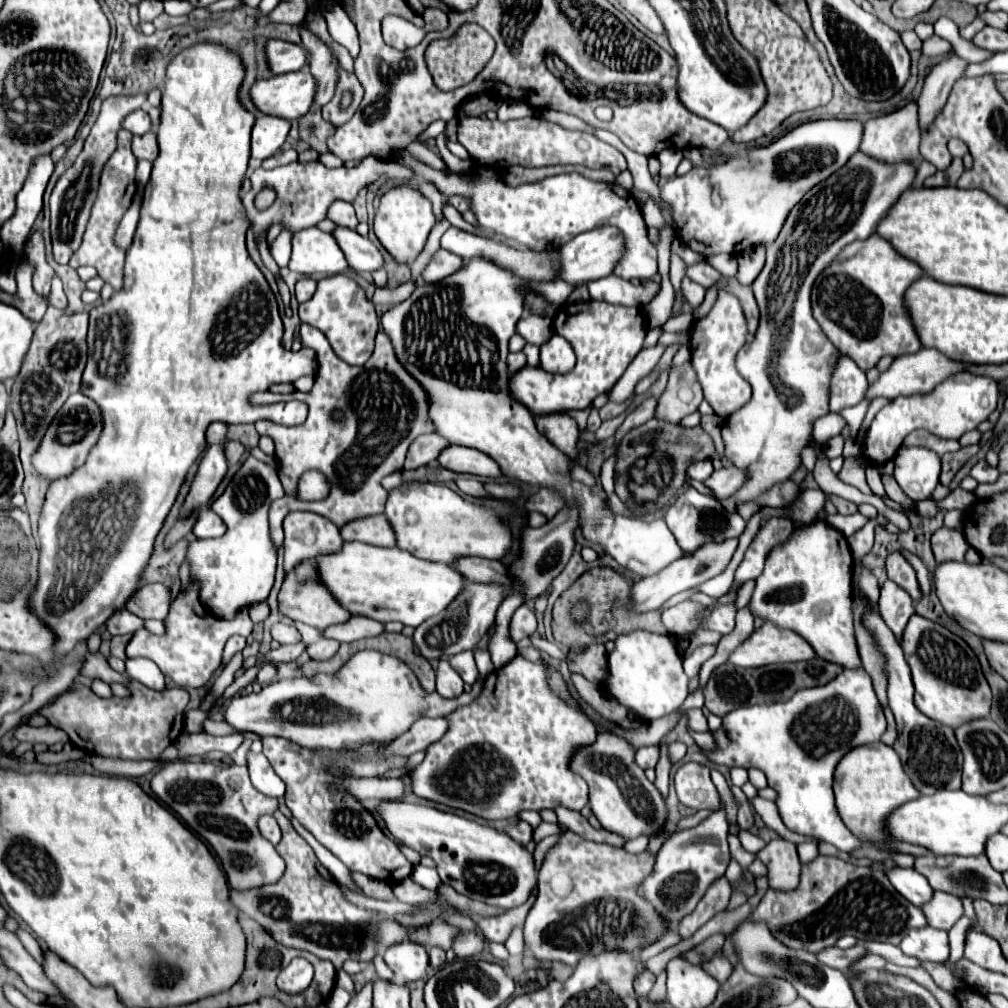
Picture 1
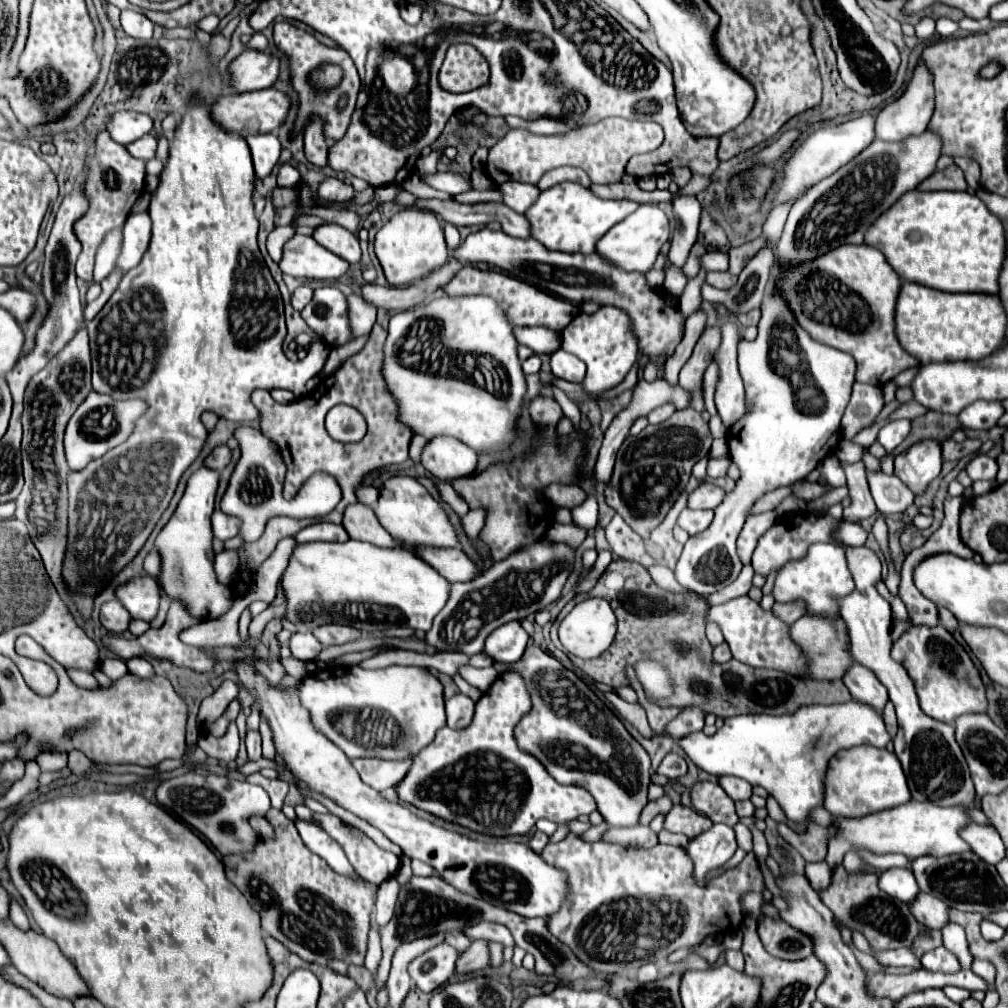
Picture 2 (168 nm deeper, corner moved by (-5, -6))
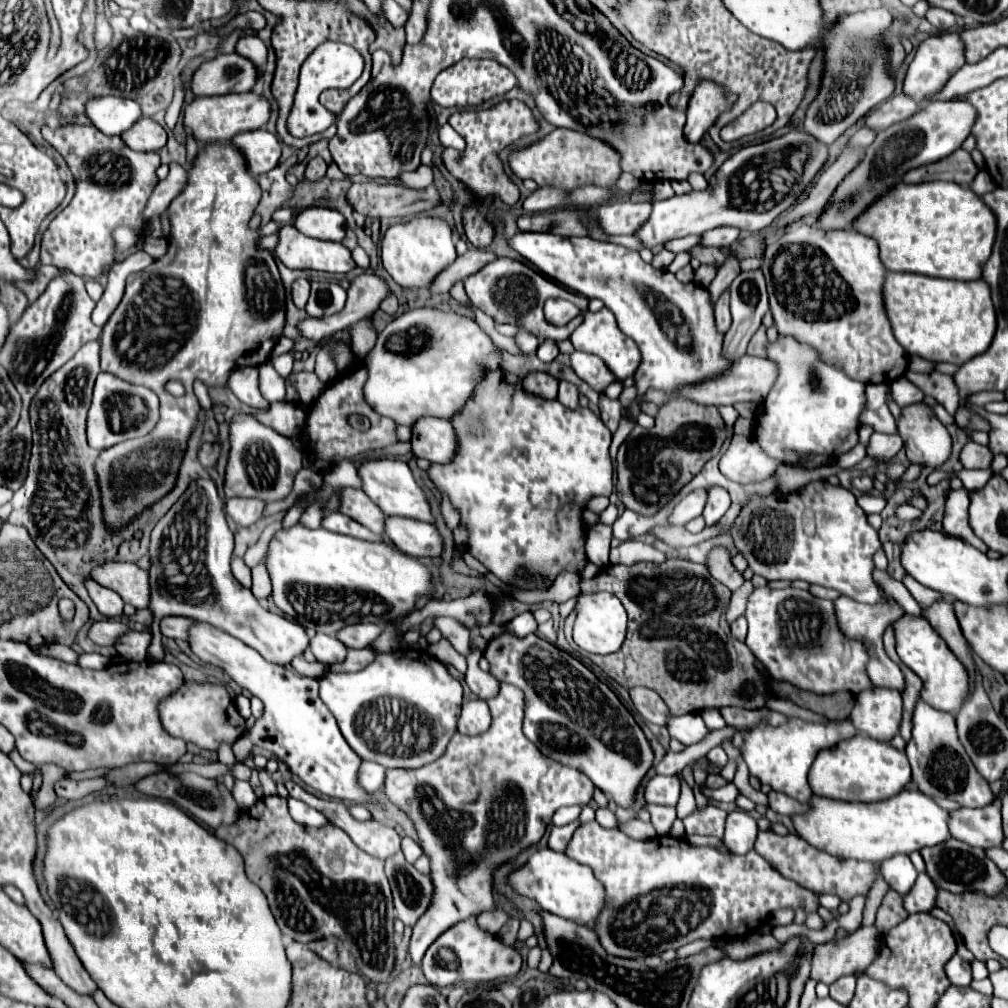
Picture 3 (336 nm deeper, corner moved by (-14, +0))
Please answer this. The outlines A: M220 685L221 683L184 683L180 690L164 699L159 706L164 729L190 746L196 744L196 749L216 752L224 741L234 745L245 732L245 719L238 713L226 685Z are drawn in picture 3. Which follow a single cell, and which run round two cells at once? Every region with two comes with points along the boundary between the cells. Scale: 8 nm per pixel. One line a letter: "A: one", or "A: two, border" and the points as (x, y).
A: one

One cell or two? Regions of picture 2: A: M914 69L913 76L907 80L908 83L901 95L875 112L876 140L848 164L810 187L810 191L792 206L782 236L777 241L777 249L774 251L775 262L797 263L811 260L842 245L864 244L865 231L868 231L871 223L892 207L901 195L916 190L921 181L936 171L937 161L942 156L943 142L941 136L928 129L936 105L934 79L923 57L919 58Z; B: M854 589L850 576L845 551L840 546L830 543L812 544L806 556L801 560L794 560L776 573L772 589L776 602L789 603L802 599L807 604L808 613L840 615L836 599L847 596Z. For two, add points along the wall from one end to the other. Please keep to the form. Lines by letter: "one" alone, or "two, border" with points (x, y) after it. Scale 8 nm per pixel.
A: two, border (927, 129), (918, 134), (908, 135), (903, 139), (876, 139)
B: one

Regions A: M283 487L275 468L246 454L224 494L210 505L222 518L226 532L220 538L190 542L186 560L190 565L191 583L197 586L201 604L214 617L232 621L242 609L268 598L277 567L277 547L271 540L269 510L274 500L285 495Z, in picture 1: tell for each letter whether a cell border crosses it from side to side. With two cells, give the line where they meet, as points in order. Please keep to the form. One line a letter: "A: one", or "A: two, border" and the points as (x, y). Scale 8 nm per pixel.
A: one

